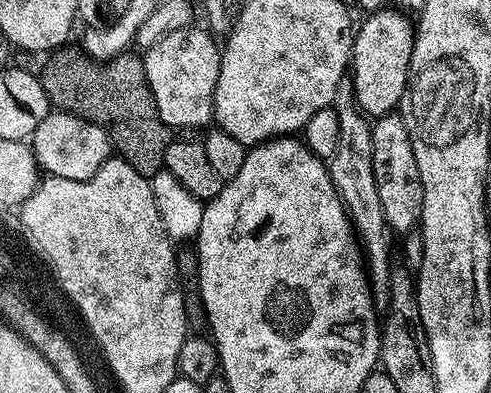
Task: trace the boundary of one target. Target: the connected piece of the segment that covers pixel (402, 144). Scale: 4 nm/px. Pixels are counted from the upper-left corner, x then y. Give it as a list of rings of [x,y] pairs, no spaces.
[[[398,115],[375,118],[374,124],[372,125],[372,137],[374,147],[374,183],[378,183],[378,199],[382,199],[382,215],[386,215],[386,223],[393,234],[403,235],[419,226],[422,199],[424,198],[422,195],[422,175],[418,175],[418,163],[414,163],[414,147],[410,147],[410,135],[406,131],[404,121]]]

